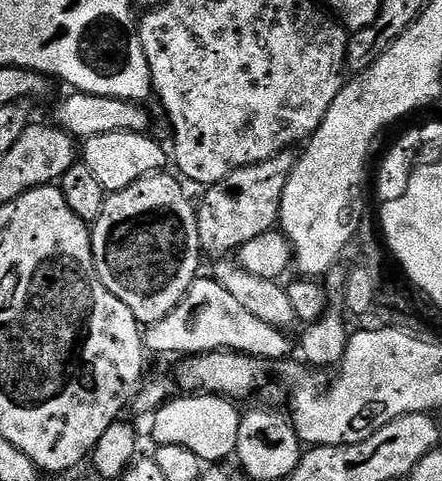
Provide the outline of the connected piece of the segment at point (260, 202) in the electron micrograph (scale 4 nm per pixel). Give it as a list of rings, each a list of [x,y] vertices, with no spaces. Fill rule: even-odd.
[[[286,150],[275,158],[267,158],[267,162],[243,166],[227,174],[223,182],[206,187],[205,195],[200,197],[196,210],[201,251],[208,259],[210,256],[210,261],[216,262],[228,257],[251,242],[251,238],[259,238],[259,234],[274,231],[281,219],[283,190],[296,165],[297,156]]]

